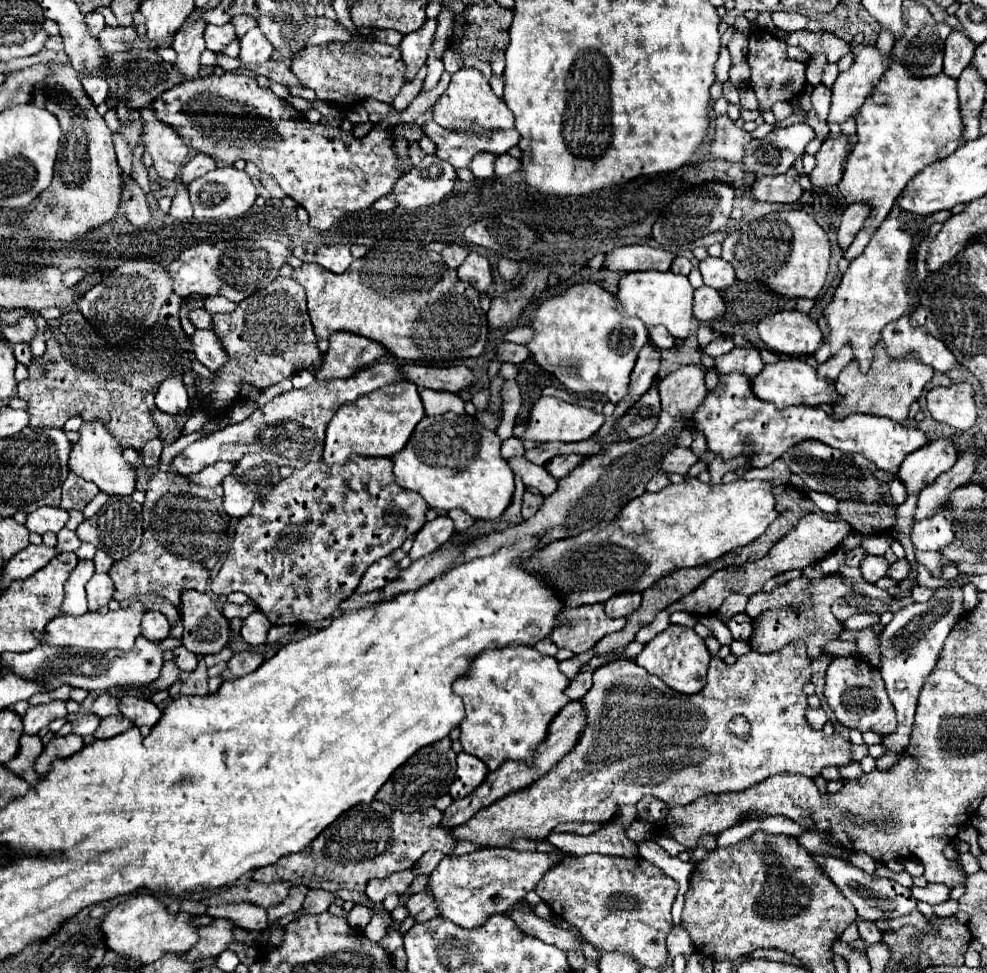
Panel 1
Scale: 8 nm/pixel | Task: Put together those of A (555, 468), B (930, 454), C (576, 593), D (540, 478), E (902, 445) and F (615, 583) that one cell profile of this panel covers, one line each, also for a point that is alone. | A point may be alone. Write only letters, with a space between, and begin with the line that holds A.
A
B
C F
D
E

